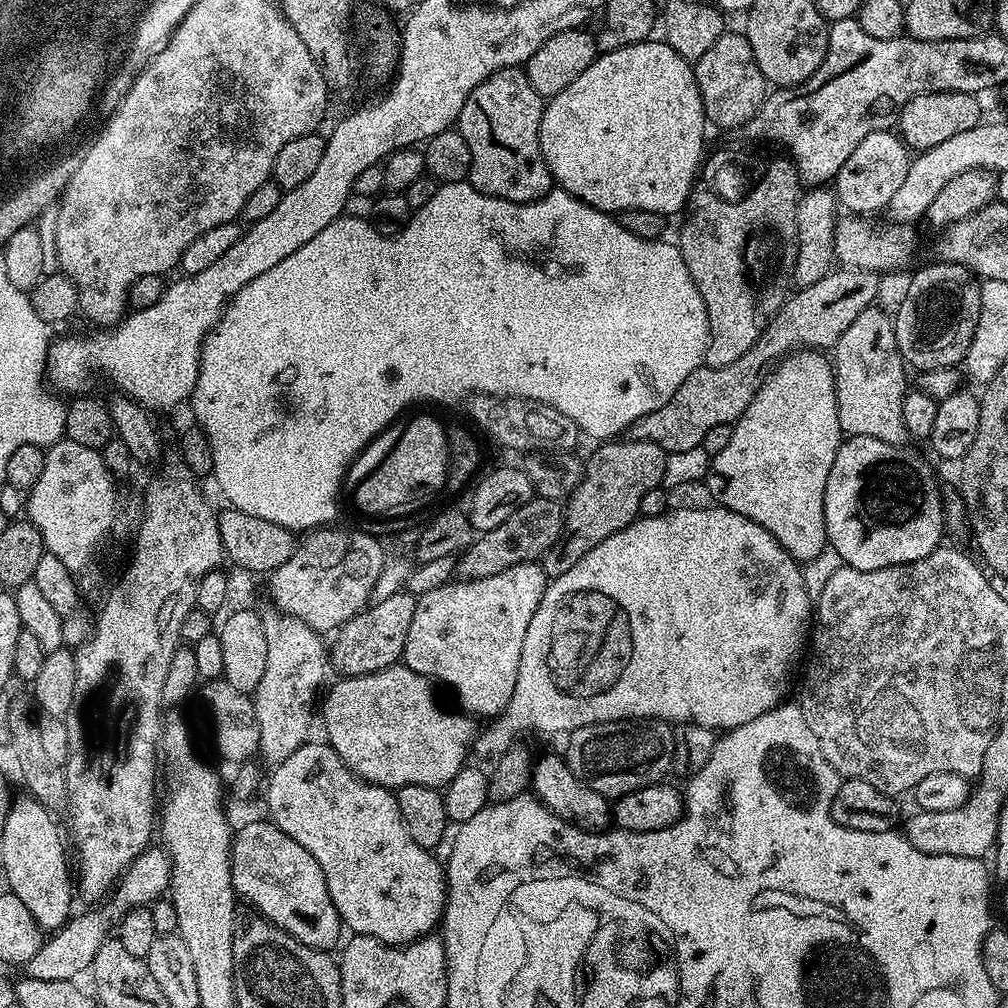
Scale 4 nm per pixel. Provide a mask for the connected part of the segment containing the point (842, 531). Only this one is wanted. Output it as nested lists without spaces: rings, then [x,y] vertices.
[[[861,436],[847,437],[841,443],[838,454],[834,458],[834,466],[830,466],[830,478],[826,478],[826,498],[824,499],[824,517],[826,518],[826,534],[828,544],[840,555],[841,561],[849,568],[858,570],[882,570],[899,564],[918,562],[918,558],[926,558],[936,548],[941,547],[940,540],[946,533],[944,522],[944,496],[940,492],[940,484],[932,473],[932,468],[916,452],[911,452],[911,447],[899,444],[878,442],[878,438],[862,438]]]

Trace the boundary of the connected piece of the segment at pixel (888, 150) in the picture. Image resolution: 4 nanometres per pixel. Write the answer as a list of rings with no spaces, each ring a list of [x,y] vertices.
[[[885,130],[866,134],[862,142],[858,142],[854,154],[842,162],[842,170],[838,170],[834,181],[834,191],[841,209],[849,208],[852,214],[872,214],[887,209],[890,198],[906,182],[906,170],[910,163],[910,152],[903,140],[895,131]]]

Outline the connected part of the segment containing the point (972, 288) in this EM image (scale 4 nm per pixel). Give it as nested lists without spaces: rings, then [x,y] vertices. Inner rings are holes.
[[[928,264],[920,268],[912,276],[908,284],[908,293],[900,304],[900,309],[894,312],[896,326],[896,341],[899,353],[908,365],[916,372],[929,372],[934,369],[957,367],[970,350],[970,342],[974,338],[974,330],[978,326],[982,298],[980,297],[981,281],[975,272],[961,264]]]

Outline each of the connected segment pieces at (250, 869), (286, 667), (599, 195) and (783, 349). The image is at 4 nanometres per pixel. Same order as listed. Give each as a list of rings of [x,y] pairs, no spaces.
[[[252,820],[235,829],[232,837],[232,889],[243,903],[244,900],[248,903],[249,909],[286,930],[286,934],[298,938],[298,942],[311,948],[332,950],[336,943],[341,943],[342,921],[330,898],[322,866],[314,862],[314,854],[310,854],[306,846],[298,846],[290,834],[264,820]]]
[[[268,606],[260,612],[262,634],[266,634],[266,670],[258,681],[255,692],[251,693],[256,721],[260,727],[259,759],[264,759],[268,766],[275,766],[290,758],[309,739],[308,731],[312,728],[312,703],[316,700],[316,691],[324,680],[324,671],[329,671],[330,656],[326,651],[326,640],[321,633],[314,631],[306,622],[293,616],[287,616],[275,606]]]
[[[649,38],[642,41],[641,44],[601,51],[597,55],[596,61],[586,70],[582,70],[582,74],[578,74],[578,78],[574,78],[574,82],[570,82],[570,86],[566,86],[566,90],[562,90],[562,94],[551,97],[544,105],[540,123],[540,145],[553,181],[574,198],[594,206],[600,212],[619,214],[626,210],[654,210],[668,218],[672,216],[671,212],[678,211],[680,207],[683,209],[689,203],[694,192],[692,183],[696,180],[696,171],[699,170],[700,159],[704,156],[706,117],[702,94],[696,81],[693,65],[689,61],[683,60],[663,39],[656,39]]]
[[[840,266],[828,272],[826,278],[818,278],[818,282],[793,291],[758,342],[754,342],[754,346],[750,346],[738,362],[730,362],[730,366],[721,368],[696,368],[694,374],[690,374],[690,378],[674,390],[674,398],[670,398],[666,406],[658,406],[658,410],[632,423],[631,439],[654,442],[666,453],[701,447],[706,434],[714,426],[736,423],[750,402],[754,402],[758,390],[777,362],[801,350],[835,349],[838,338],[846,334],[850,322],[854,322],[862,310],[877,303],[880,280],[881,273]]]

